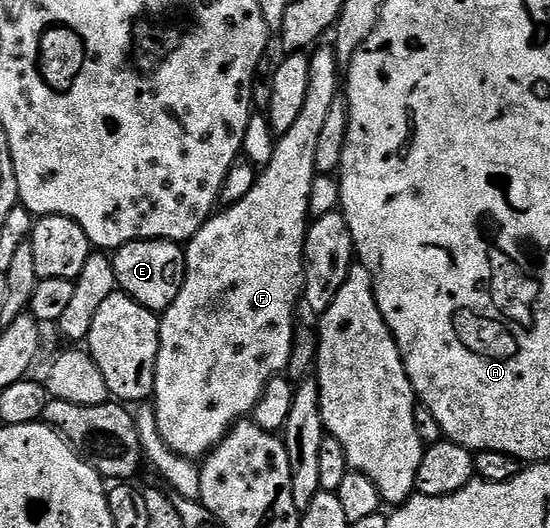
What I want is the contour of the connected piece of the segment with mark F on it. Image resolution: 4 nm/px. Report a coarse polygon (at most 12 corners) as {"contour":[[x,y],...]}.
{"contour":[[313,50],[296,123],[185,246],[152,408],[205,458],[290,367],[316,147]]}

